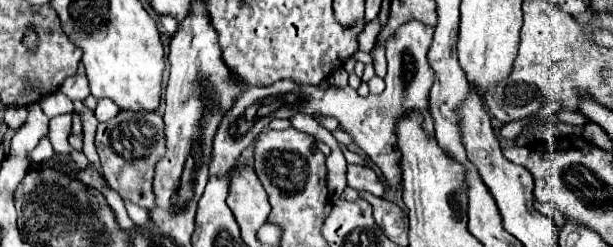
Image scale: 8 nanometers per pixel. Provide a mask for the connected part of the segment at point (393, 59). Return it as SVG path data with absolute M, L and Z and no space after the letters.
M417 20L409 22L409 24L403 24L399 26L391 36L389 40L385 42L385 50L387 50L387 66L389 66L389 72L385 76L385 92L381 96L367 96L367 98L361 98L351 86L345 86L345 88L337 88L337 86L313 86L313 84L297 84L295 80L277 80L275 84L271 86L251 86L243 92L243 96L237 96L233 108L223 116L219 128L217 128L217 136L213 138L213 156L211 156L211 164L209 164L209 174L211 176L223 176L227 174L233 164L241 158L243 150L253 142L253 138L257 138L263 128L273 120L273 118L291 118L295 116L295 112L301 112L301 114L307 114L307 116L315 116L315 114L321 114L321 116L331 116L339 122L339 128L343 132L347 132L355 144L383 170L385 178L389 180L391 186L401 186L401 180L399 180L399 150L397 150L397 136L395 136L395 120L403 114L403 112L411 112L411 110L419 110L423 112L425 116L425 128L429 132L433 132L433 118L427 110L427 94L429 94L429 88L433 84L433 70L429 70L429 64L427 64L427 50L431 46L431 40L433 40L433 28L427 26L427 24L421 24Z

